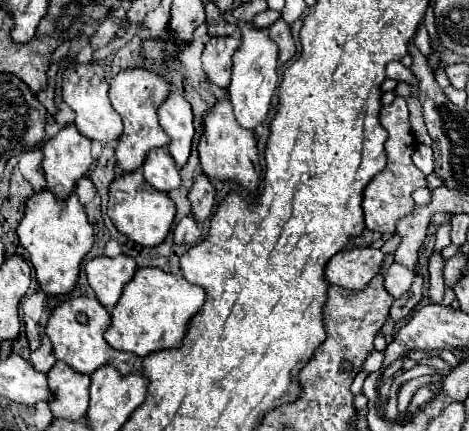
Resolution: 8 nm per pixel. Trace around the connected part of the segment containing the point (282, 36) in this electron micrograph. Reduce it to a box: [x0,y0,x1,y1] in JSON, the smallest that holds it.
[268,18,296,62]

